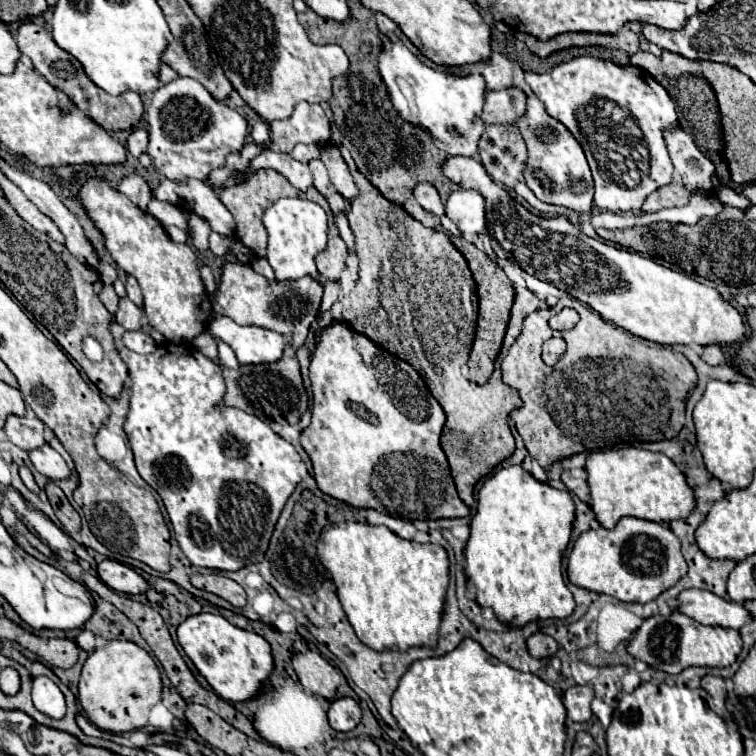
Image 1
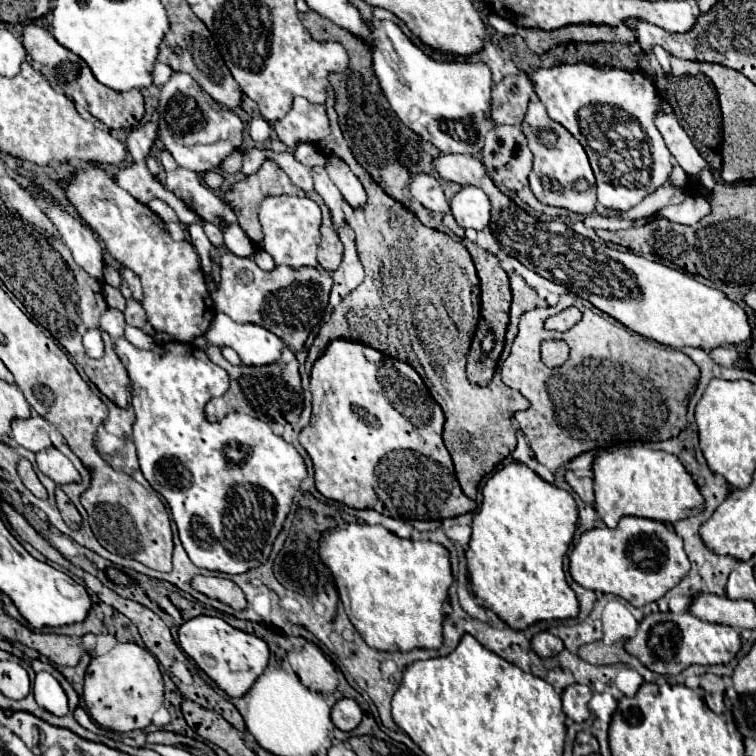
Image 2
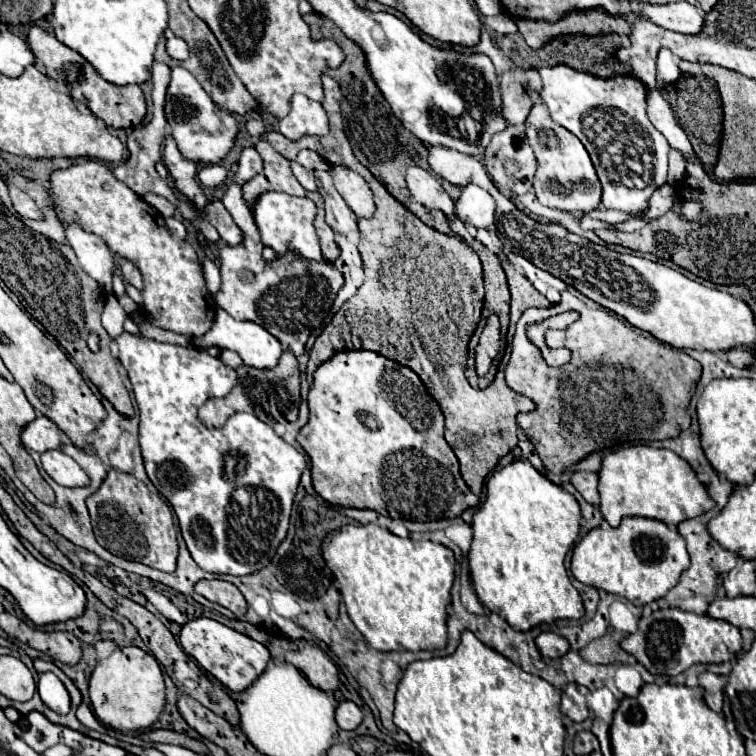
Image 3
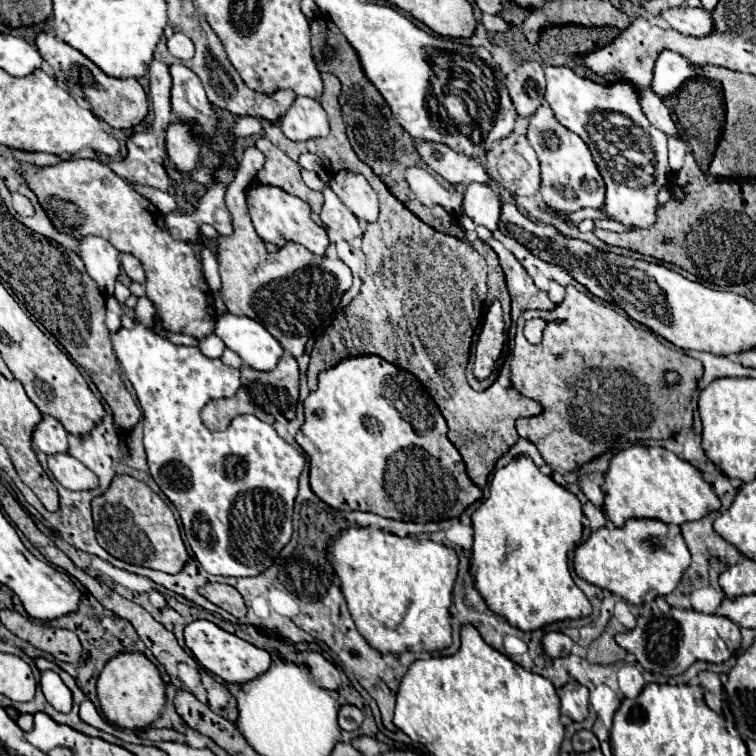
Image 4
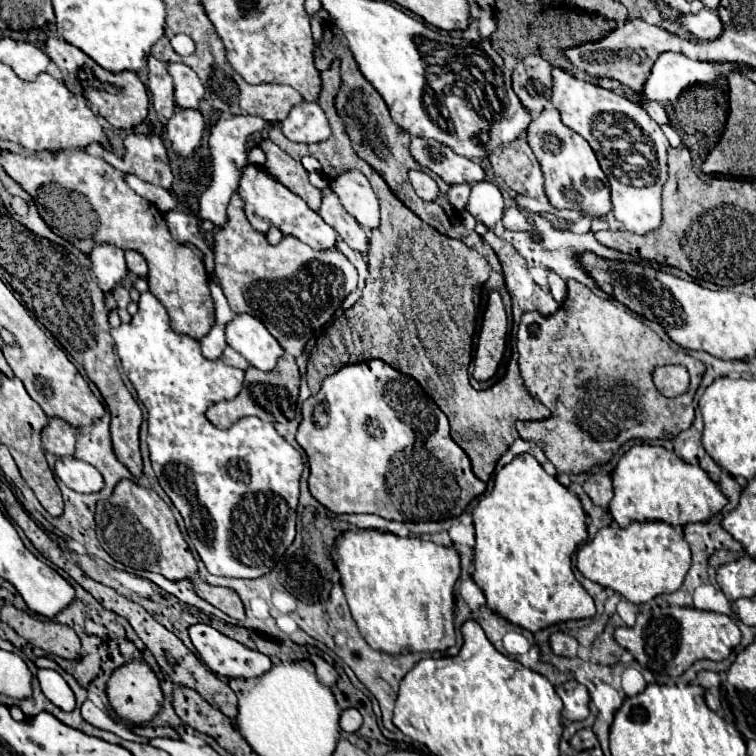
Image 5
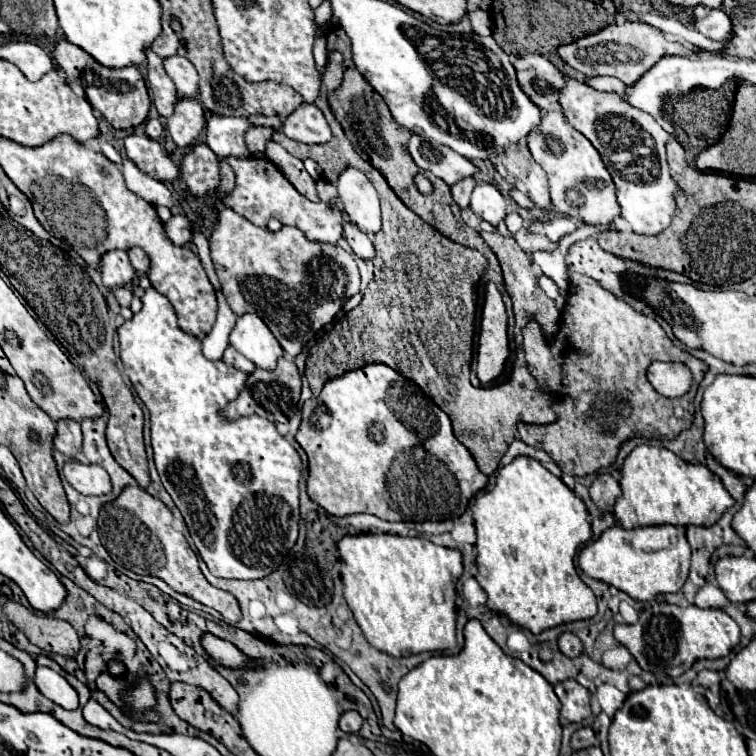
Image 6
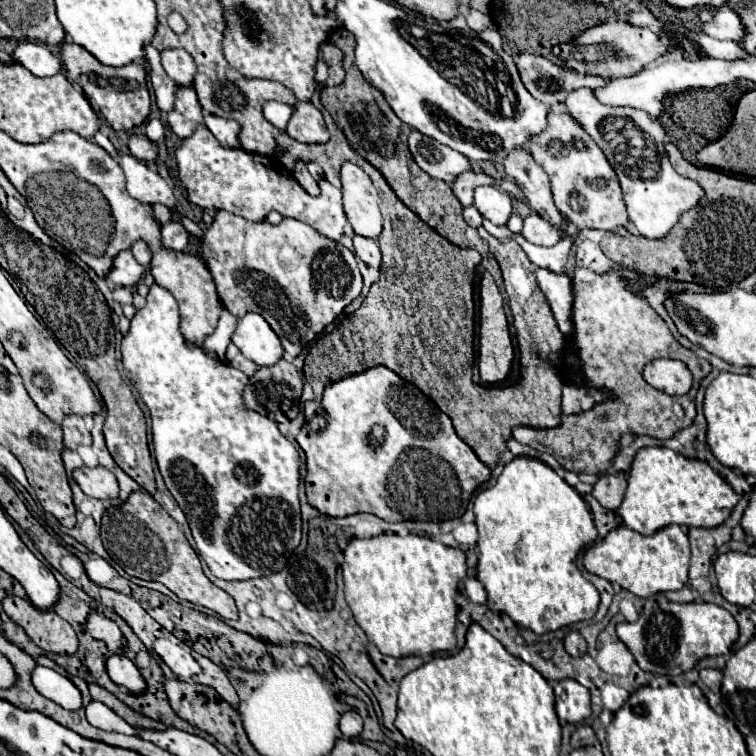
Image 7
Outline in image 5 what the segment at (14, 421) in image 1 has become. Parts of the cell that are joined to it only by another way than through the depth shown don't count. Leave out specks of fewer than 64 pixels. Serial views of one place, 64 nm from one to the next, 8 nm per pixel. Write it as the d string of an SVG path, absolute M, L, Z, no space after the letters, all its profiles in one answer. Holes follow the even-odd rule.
M52 418L42 430L44 450L56 456L74 456L76 452L76 428L72 428L62 418Z

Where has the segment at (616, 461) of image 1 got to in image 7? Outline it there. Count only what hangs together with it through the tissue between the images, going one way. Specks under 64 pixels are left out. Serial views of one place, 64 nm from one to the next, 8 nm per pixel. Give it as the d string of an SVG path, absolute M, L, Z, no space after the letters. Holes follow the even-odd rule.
M642 448L630 468L628 476L628 490L618 508L618 516L622 516L624 524L644 536L652 536L660 528L668 524L682 524L682 526L698 526L698 528L714 528L720 526L732 514L732 508L738 504L742 494L738 494L706 460L686 458L670 448Z

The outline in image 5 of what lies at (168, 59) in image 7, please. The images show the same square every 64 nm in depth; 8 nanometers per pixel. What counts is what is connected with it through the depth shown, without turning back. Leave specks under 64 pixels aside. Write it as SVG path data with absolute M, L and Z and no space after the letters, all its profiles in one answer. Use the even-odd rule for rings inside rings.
M168 62L168 74L174 78L174 98L178 108L198 108L204 88L196 72L182 62Z

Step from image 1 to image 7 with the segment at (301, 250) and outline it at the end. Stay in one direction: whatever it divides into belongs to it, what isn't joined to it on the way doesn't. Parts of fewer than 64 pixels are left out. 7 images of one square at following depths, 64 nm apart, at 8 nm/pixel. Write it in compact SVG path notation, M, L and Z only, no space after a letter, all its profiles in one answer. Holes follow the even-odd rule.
M200 124L188 140L180 140L180 146L176 148L176 164L190 202L206 210L226 210L254 222L264 220L270 210L278 210L282 216L298 218L332 240L340 240L348 224L342 210L342 194L328 180L320 182L320 196L310 196L300 184L296 184L296 178L284 164L280 164L280 160L246 152L242 148L224 148L204 124Z

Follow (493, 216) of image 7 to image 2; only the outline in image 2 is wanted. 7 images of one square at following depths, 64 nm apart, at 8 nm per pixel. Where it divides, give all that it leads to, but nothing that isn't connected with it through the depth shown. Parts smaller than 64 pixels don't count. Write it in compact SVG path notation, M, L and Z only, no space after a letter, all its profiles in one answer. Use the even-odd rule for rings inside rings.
M464 186L450 202L452 214L462 228L484 230L490 224L490 200L484 190Z

